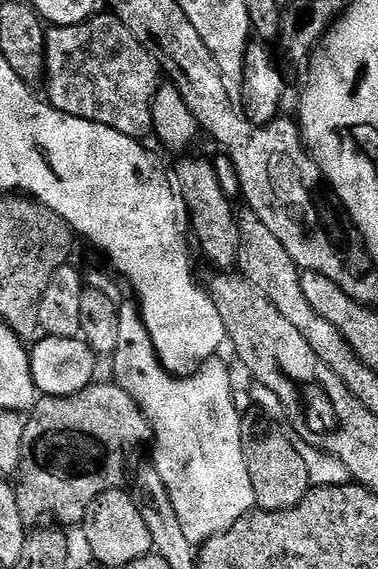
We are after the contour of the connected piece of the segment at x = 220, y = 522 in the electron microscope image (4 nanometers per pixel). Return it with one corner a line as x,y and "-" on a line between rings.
133,300
124,304
121,302
117,308
118,334
115,350
110,354
111,380
133,399
151,426
153,444
158,445
156,457
159,461
156,465
155,478
159,486
168,493
173,492
173,489
178,488
180,484
186,490
184,495
174,493
171,496
173,511
182,527
185,539
193,547
200,547
212,538
226,533
256,505
241,447
242,417
232,401
230,371
224,358
220,357
206,361
199,366
198,373
189,377
174,376
159,363
137,302

